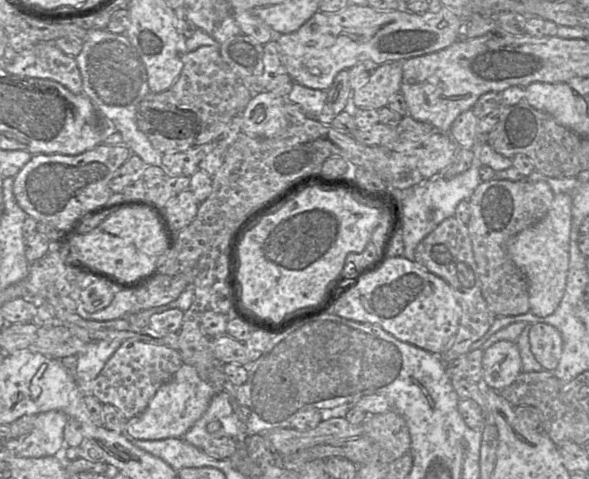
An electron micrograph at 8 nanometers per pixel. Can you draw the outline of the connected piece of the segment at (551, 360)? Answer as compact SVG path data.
M538 322L531 326L529 341L532 353L543 369L554 371L563 350L560 331L551 324Z

